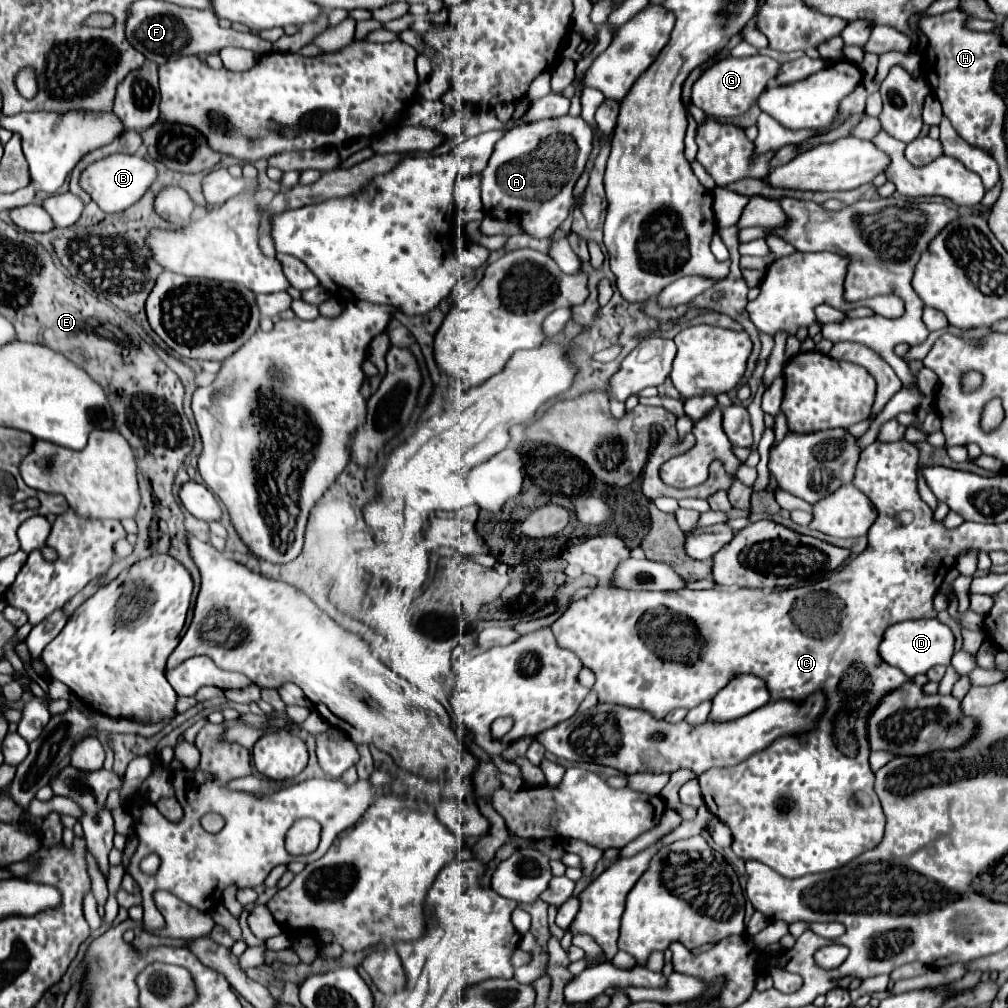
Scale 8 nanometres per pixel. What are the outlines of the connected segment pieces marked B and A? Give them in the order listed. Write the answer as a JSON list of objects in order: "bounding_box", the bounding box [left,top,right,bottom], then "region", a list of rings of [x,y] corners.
[{"bounding_box":[80,154,156,212],"region":[[[112,154],[102,158],[100,162],[92,162],[80,174],[80,186],[90,194],[90,198],[104,210],[104,212],[120,212],[130,208],[154,182],[156,168],[148,158],[142,156],[128,156],[128,154]]]},{"bounding_box":[482,114,594,238],"region":[[[566,114],[514,126],[496,142],[488,166],[482,172],[484,212],[500,220],[516,222],[532,238],[550,238],[576,204],[572,188],[586,168],[592,144],[594,130],[582,116]]]}]

